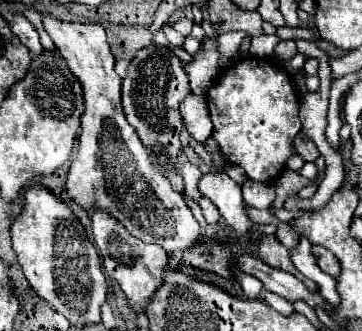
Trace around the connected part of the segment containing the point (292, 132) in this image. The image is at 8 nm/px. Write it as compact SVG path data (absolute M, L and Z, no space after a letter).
M242 59L230 71L226 71L206 93L210 117L214 123L212 137L220 145L220 153L226 161L240 165L246 175L254 181L274 181L282 171L290 155L294 155L294 137L300 131L298 117L298 97L294 93L288 73L278 71L270 59Z

